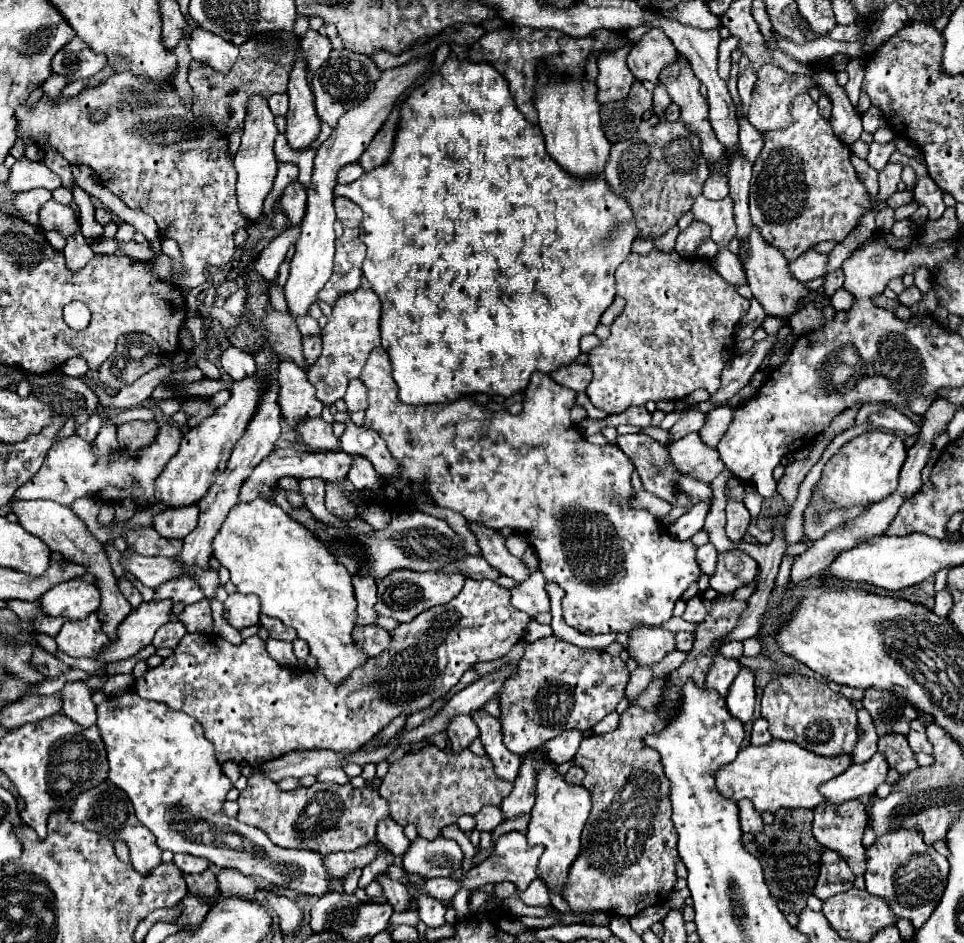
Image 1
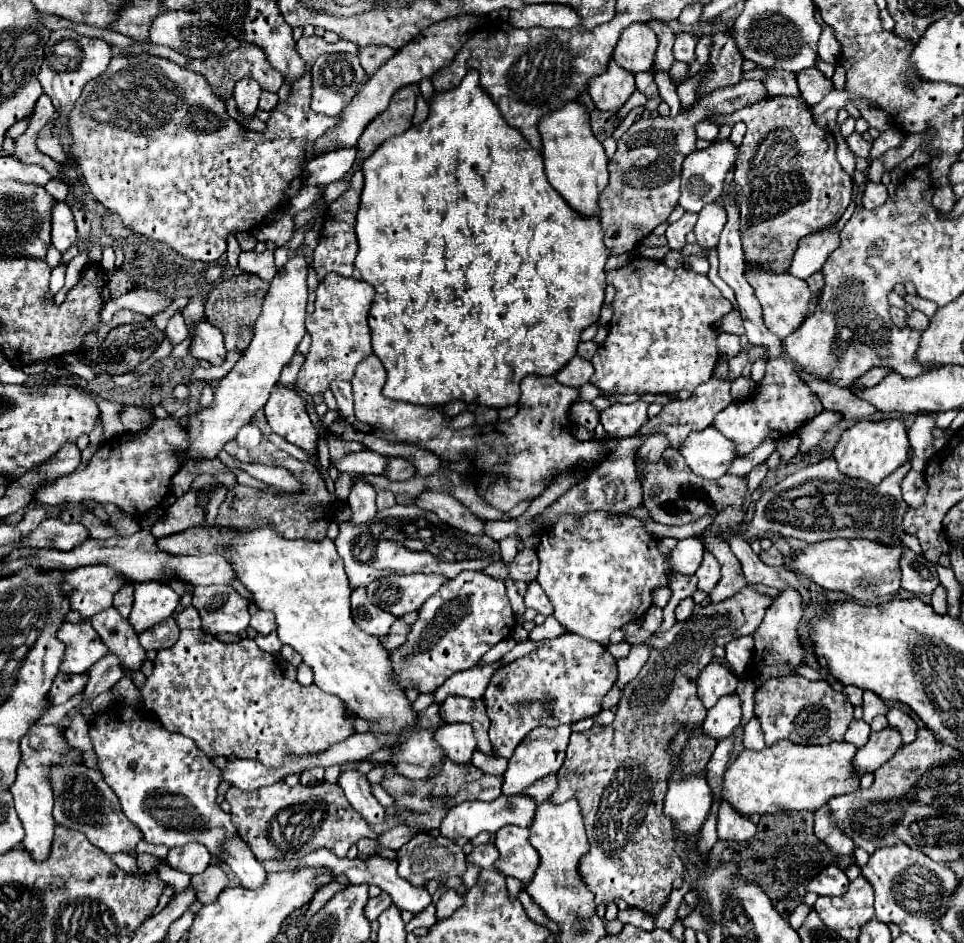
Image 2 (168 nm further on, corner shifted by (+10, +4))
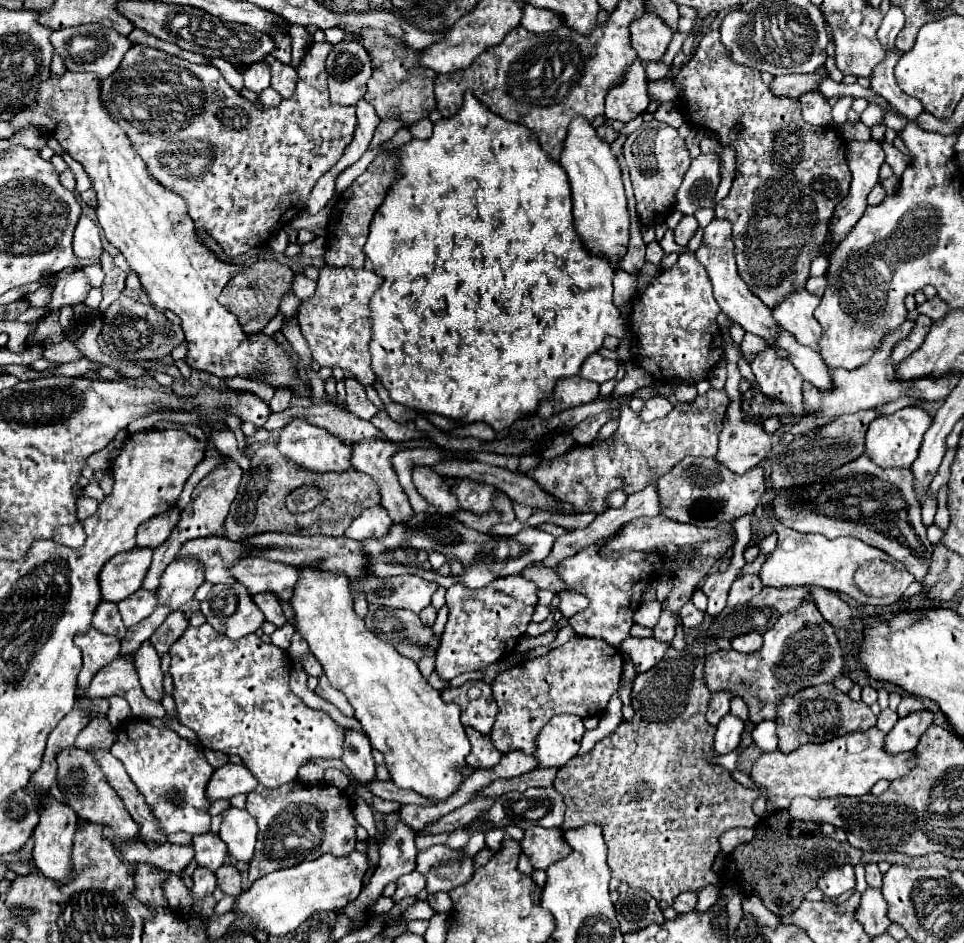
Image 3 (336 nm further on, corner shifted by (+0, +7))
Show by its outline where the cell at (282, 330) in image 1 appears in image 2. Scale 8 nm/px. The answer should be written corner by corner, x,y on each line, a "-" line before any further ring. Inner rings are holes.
241,272
237,276
221,280
211,290
205,302
205,318
209,318
209,322
213,322
213,326
223,332
227,350
247,350
253,338
253,322
257,320
257,314
261,314
261,302
267,294
267,288
269,282
263,282
257,274

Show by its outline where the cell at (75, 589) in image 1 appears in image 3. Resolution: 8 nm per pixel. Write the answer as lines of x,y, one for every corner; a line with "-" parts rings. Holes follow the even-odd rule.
143,547
111,557
105,563
103,571
99,573
103,601
119,603
121,599
135,593
147,575
147,569
151,565
151,555
153,549

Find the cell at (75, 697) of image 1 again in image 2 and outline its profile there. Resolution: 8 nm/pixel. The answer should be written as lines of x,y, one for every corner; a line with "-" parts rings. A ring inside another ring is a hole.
77,714
73,720
71,720
71,728
65,732
65,740
69,742
71,748
79,750
81,756
83,756
83,764
87,768
93,768
93,770
99,770
97,766
97,756
93,752
93,744
91,744
91,738
89,738
89,726
83,718
83,714

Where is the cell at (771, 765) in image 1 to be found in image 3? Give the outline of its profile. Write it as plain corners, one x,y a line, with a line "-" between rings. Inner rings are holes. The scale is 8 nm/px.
871,727
865,733
847,733
819,745
805,743
791,753
761,753
751,767
751,779
763,791
765,801
777,809
787,809
795,797
823,799
841,795
865,795
879,779
899,779
913,767
913,763
907,763
913,751
891,755
883,749
883,739
885,733

